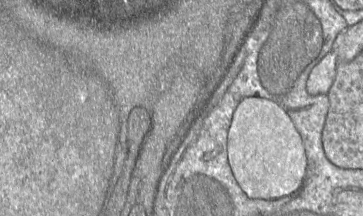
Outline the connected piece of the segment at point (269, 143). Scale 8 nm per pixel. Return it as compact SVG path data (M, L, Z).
M244 98L236 107L227 137L227 155L235 180L252 199L278 199L297 192L305 179L307 158L300 134L273 101Z

